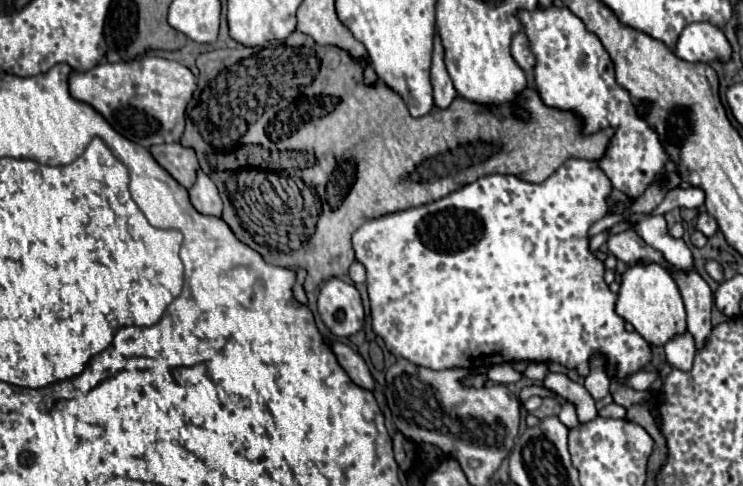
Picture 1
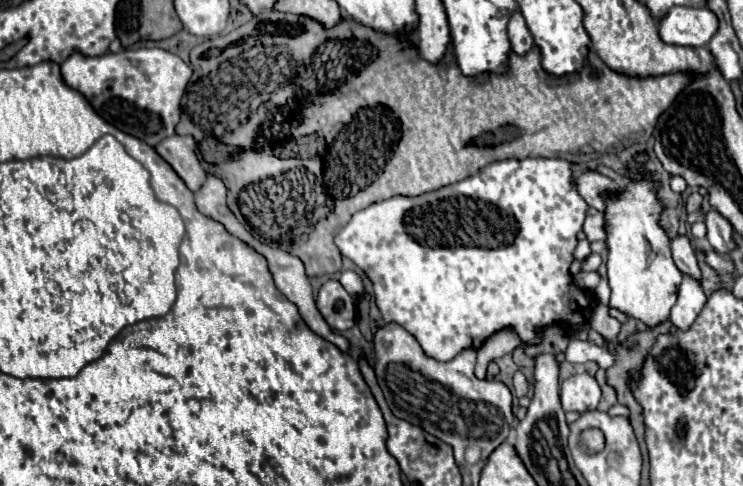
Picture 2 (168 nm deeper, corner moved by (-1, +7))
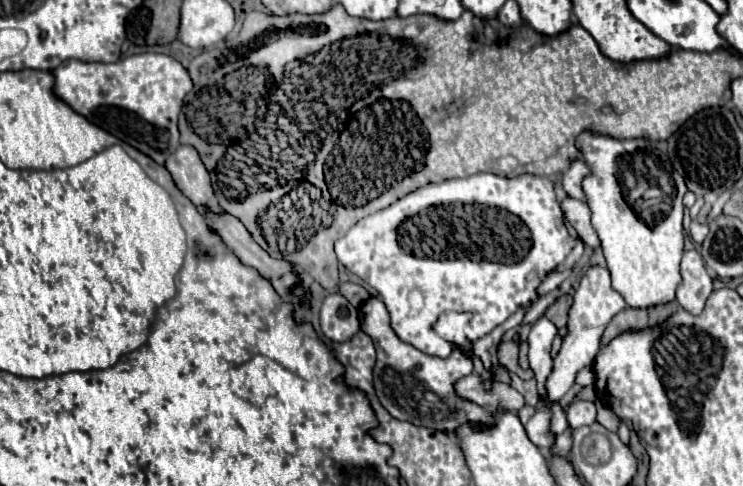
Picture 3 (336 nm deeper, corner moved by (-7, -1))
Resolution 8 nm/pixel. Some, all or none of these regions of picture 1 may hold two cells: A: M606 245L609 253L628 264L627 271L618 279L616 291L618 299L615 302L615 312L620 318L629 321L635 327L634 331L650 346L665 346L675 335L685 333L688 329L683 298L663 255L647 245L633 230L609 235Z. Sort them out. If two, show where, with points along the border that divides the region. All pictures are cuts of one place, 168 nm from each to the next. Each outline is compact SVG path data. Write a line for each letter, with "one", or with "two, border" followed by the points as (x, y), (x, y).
A: two, border (628, 264), (638, 260), (659, 262), (669, 270)

